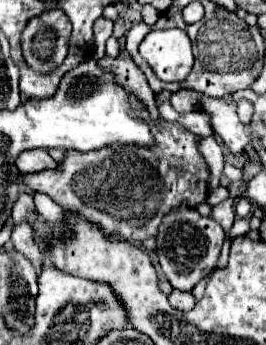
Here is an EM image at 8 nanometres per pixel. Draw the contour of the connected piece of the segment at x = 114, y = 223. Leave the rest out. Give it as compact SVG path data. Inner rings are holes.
M162 121L160 125L150 123L150 131L156 139L156 149L142 149L134 145L108 145L98 151L80 153L74 149L66 151L64 161L58 165L58 169L32 173L24 177L24 183L38 193L48 195L52 201L62 205L66 211L72 211L76 215L82 215L86 221L94 223L98 229L104 231L106 237L118 239L118 241L130 241L140 243L148 237L158 235L158 227L162 219L176 207L196 207L200 203L208 201L208 167L204 163L204 157L196 149L198 137L190 131L186 131L178 123Z

